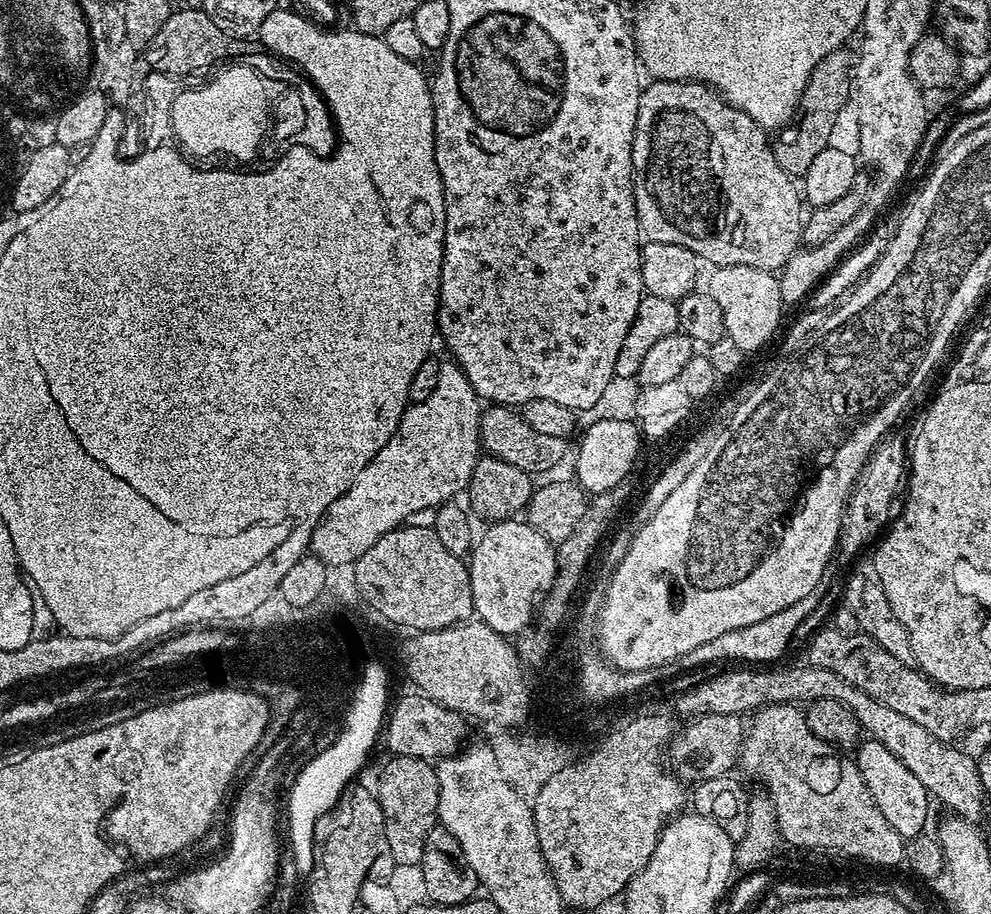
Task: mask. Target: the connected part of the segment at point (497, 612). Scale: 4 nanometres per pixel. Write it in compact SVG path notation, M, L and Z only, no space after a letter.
M520 518L492 522L485 528L470 553L472 607L475 615L496 632L517 634L530 624L538 597L551 585L556 548Z

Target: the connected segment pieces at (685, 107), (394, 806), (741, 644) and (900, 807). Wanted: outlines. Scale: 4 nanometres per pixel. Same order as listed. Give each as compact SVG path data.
M656 80L645 87L638 102L638 118L636 119L636 133L632 139L632 193L636 199L636 216L640 220L640 231L651 242L662 242L682 246L690 250L701 261L709 260L710 265L750 266L758 270L775 273L783 269L784 263L798 251L802 244L802 192L797 181L789 176L782 166L778 166L776 156L772 153L770 136L754 118L750 118L742 110L728 103L715 88L696 80Z
M392 756L384 764L380 772L380 785L375 785L376 800L382 806L382 818L386 830L386 842L390 842L390 854L401 862L419 864L422 850L426 846L426 838L437 827L438 817L438 780L436 769L427 760L419 756Z
M823 587L810 590L806 598L798 598L794 606L786 606L786 610L778 610L778 614L770 614L770 618L762 618L762 622L750 622L750 626L738 626L738 630L726 630L726 634L718 634L718 638L710 638L710 642L702 642L702 646L694 646L690 654L682 654L678 661L684 670L703 669L708 664L716 664L719 660L745 660L748 666L772 666L784 656L792 635L811 618L816 607L824 600Z
M865 739L855 749L854 763L862 774L878 810L882 810L882 818L886 818L886 822L894 826L898 835L911 838L921 835L927 829L924 827L928 824L928 791L924 789L922 782L918 782L918 778L914 778L914 774L910 774L910 770L906 770L906 766L902 766L902 762L898 762L898 758L894 758L894 754L890 754L890 750L886 750L886 746L882 746L882 742Z

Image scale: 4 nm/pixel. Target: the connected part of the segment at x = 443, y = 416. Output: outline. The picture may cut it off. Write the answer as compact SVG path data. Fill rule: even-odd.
M455 362L441 363L434 394L417 404L409 403L390 442L386 442L386 446L378 450L376 457L364 467L360 477L334 501L312 528L311 555L317 556L329 569L355 565L356 560L362 558L362 554L366 554L366 550L370 550L374 542L378 542L378 538L407 525L420 510L427 507L438 509L456 498L454 496L459 492L461 495L467 489L474 474L474 466L482 455L481 415L482 401L476 395L474 386L470 386L463 368Z

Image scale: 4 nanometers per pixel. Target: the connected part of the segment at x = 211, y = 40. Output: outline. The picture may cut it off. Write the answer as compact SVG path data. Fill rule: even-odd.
M196 6L196 8L175 9L157 37L147 45L145 52L146 60L150 64L148 66L153 71L182 78L184 74L208 68L226 58L242 60L245 59L242 58L244 56L265 55L267 48L258 38L238 37L219 29L208 14Z

